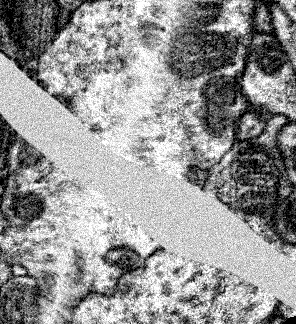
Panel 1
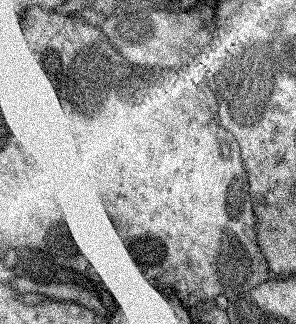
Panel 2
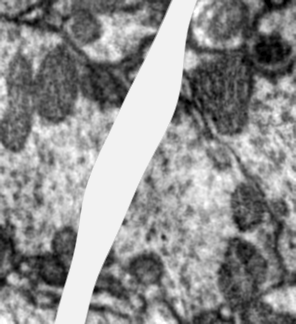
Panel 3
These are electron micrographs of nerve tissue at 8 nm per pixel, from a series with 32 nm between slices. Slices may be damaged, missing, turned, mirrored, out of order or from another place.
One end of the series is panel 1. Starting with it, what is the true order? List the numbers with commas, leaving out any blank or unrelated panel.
1, 3, 2

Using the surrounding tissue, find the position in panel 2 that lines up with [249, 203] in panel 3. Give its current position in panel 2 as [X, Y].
[237, 194]

